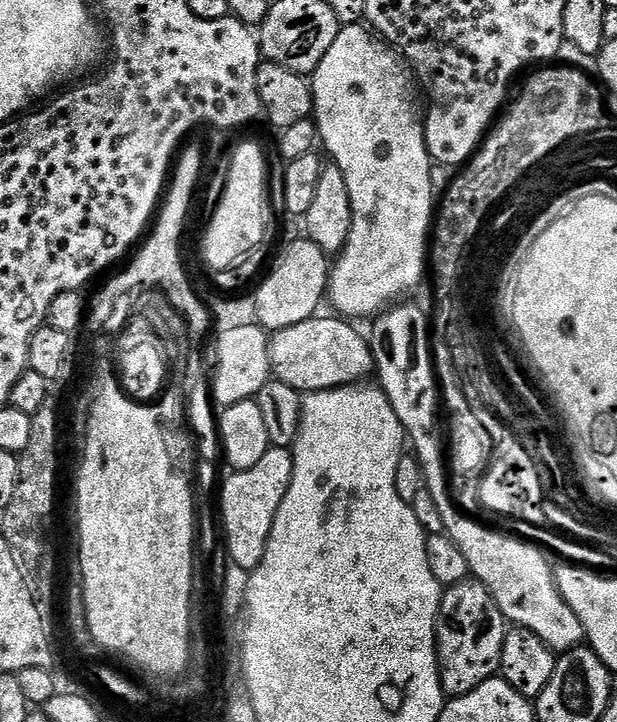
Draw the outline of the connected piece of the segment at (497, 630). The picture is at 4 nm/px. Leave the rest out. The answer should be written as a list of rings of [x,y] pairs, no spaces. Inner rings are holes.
[[[475,578],[463,580],[461,584],[453,584],[440,597],[440,613],[436,619],[436,653],[440,656],[440,677],[444,687],[444,695],[448,698],[470,694],[482,682],[493,679],[500,672],[500,659],[506,621],[498,610],[492,595]]]

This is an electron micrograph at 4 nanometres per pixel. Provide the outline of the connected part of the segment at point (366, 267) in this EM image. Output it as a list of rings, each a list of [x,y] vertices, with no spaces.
[[[364,26],[341,27],[338,38],[334,38],[334,46],[330,46],[330,50],[326,50],[326,58],[322,58],[322,62],[317,66],[315,72],[311,73],[310,83],[318,140],[322,148],[324,144],[325,150],[332,155],[329,156],[331,163],[339,166],[346,178],[346,186],[350,190],[350,210],[352,211],[350,234],[346,238],[344,249],[335,257],[328,274],[326,300],[329,305],[332,303],[337,308],[335,311],[341,317],[351,318],[353,321],[364,320],[367,316],[375,318],[389,306],[403,301],[407,297],[404,296],[407,292],[414,291],[423,280],[424,283],[426,280],[426,257],[430,252],[430,229],[434,224],[434,200],[432,204],[432,168],[434,169],[434,161],[428,155],[428,147],[424,141],[424,121],[421,109],[416,109],[418,88],[414,83],[414,76],[409,65],[383,39],[377,38]]]

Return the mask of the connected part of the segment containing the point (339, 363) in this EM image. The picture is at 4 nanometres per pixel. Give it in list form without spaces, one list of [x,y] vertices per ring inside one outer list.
[[[317,314],[311,320],[278,328],[271,333],[268,349],[272,376],[286,382],[286,386],[295,392],[307,394],[327,388],[342,388],[373,371],[372,350],[365,333],[363,336],[358,329],[351,328],[356,326],[347,319],[324,315]]]

